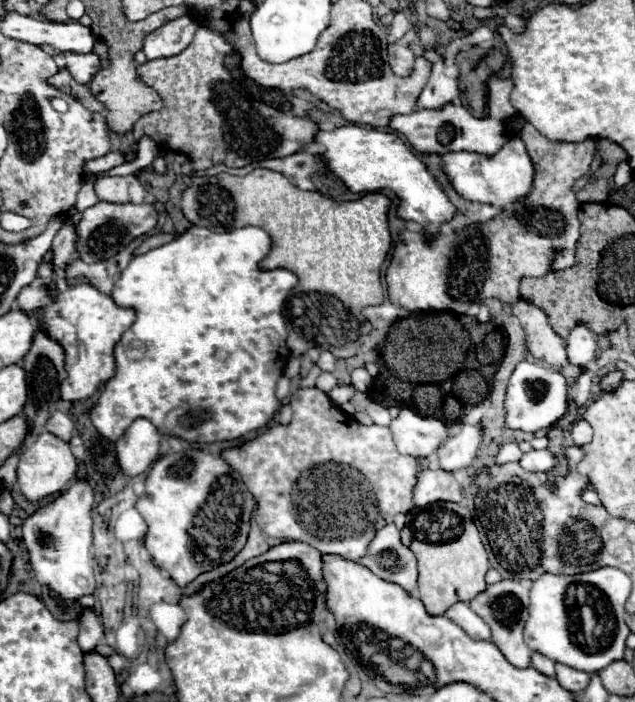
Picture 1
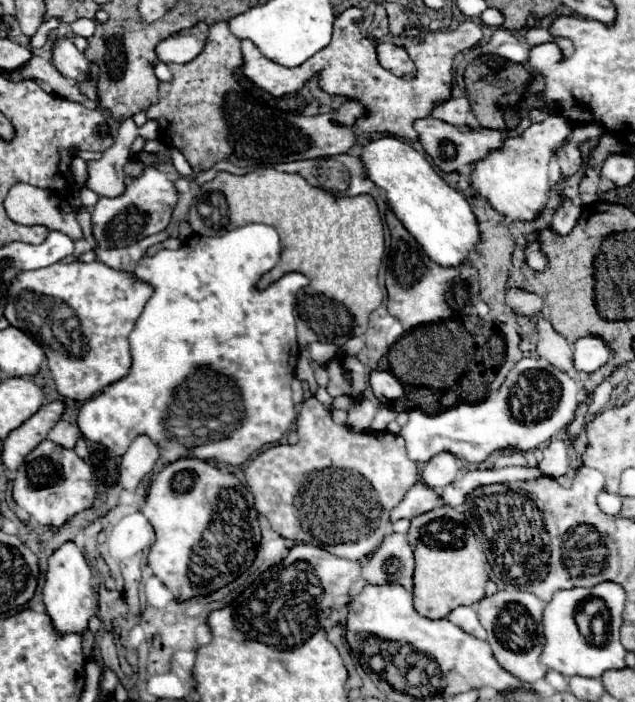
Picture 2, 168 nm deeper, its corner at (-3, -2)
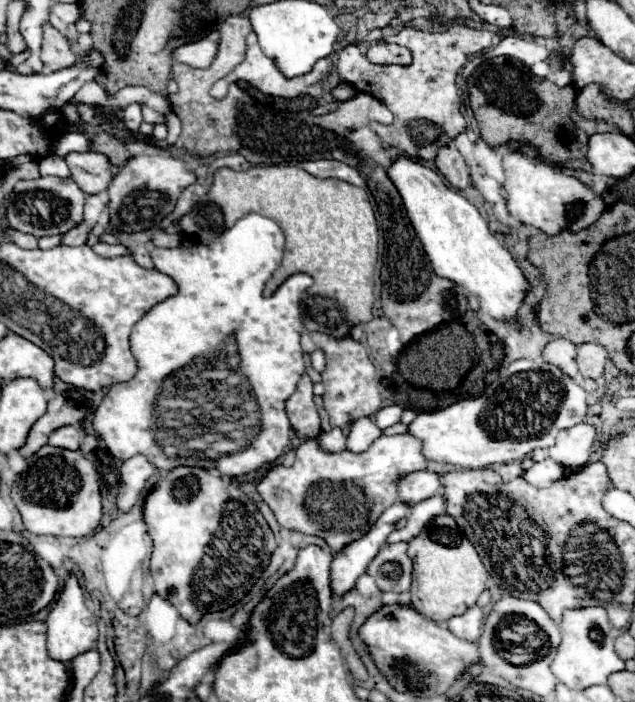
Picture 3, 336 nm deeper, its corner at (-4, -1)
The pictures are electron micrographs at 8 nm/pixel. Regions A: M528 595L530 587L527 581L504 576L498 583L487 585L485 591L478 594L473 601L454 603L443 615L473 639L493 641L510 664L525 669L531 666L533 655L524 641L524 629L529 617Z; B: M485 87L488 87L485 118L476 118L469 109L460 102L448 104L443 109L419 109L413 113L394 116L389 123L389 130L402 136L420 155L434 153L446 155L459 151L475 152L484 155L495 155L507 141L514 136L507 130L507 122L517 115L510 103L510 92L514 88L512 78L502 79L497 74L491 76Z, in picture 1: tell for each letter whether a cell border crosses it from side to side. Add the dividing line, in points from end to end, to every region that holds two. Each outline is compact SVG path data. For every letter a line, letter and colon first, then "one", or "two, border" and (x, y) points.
A: two, border (469, 602), (469, 606), (487, 624), (491, 639)
B: one

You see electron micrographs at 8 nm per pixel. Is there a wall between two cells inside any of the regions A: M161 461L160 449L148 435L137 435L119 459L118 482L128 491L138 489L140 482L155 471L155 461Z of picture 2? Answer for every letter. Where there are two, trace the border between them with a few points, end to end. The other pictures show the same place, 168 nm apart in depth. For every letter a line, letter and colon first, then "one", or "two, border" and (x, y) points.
A: one

